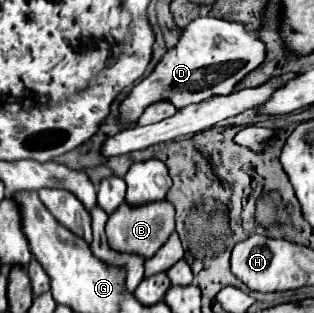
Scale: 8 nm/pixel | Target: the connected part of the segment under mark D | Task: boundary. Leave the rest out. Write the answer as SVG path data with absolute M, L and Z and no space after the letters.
M198 17L182 33L178 45L170 49L156 69L142 79L120 107L122 125L138 121L142 111L160 99L172 101L176 109L200 103L212 95L228 95L234 87L266 59L264 41L246 29L244 23L216 17Z

